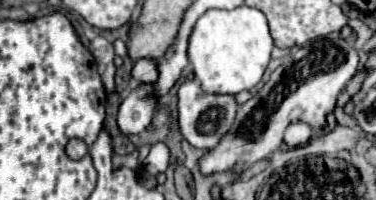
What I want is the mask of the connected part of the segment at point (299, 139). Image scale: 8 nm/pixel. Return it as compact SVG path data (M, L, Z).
M294 123L294 125L290 125L286 129L286 135L284 135L284 143L290 149L300 147L300 145L308 143L310 139L312 139L312 129L306 123Z

